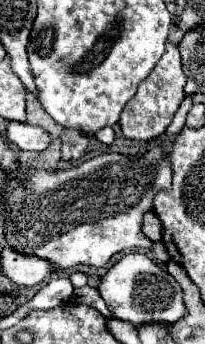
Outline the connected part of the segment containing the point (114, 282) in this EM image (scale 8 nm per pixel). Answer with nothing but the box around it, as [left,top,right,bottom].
[99,253,187,325]

